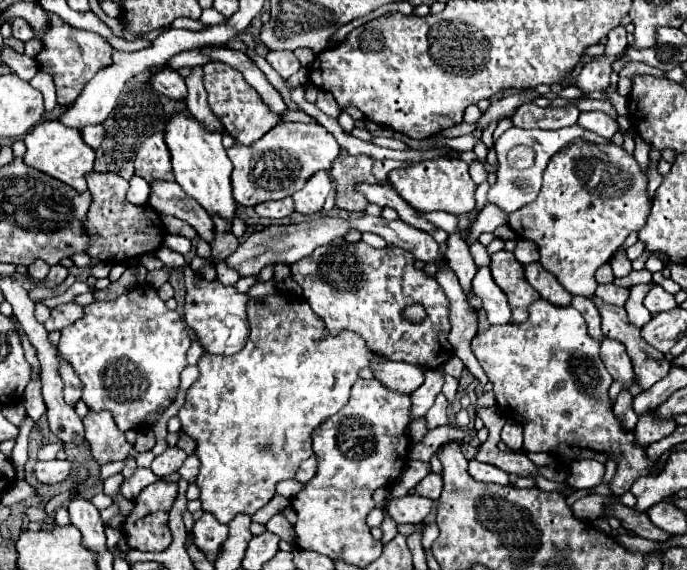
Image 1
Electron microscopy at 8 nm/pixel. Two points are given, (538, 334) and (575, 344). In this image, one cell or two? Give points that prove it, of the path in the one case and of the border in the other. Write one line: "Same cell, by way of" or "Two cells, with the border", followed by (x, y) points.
Same cell, by way of (557, 335)

